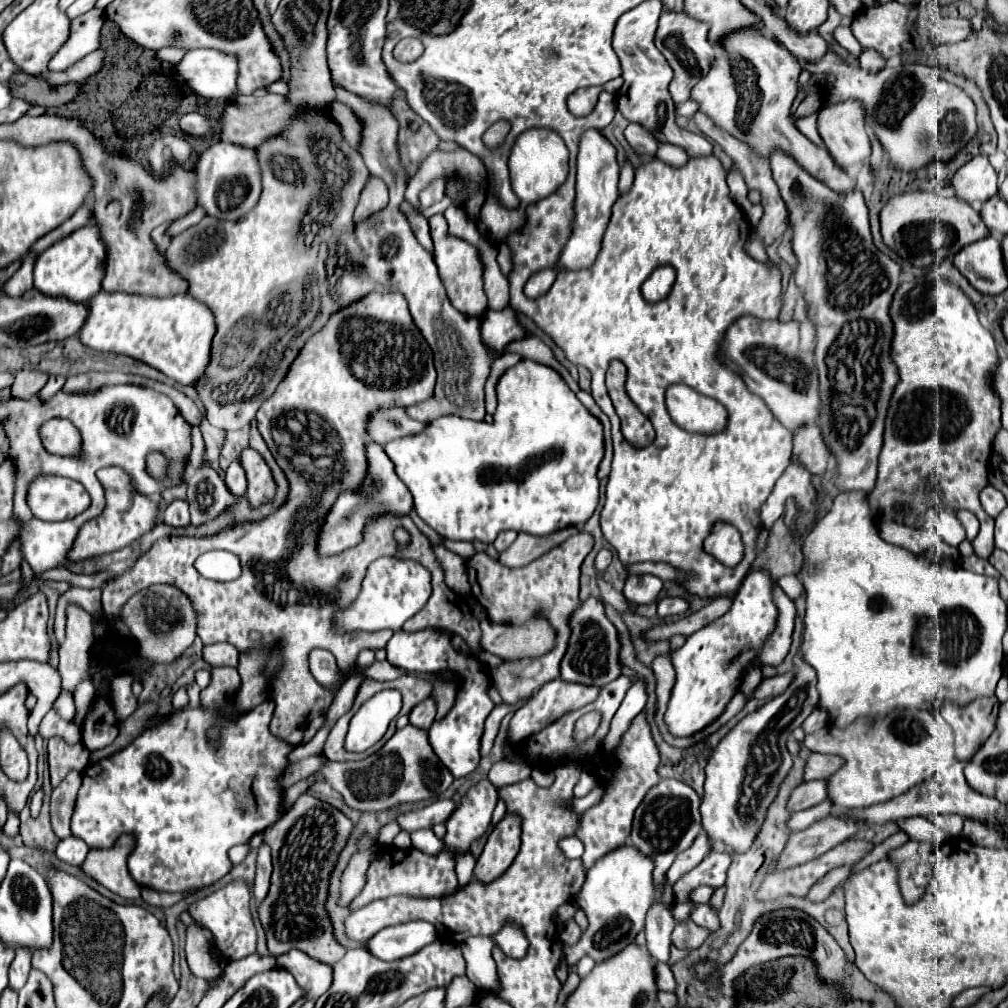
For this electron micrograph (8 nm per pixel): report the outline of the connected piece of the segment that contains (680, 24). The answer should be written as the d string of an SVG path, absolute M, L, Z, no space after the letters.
M669 11L661 13L659 29L655 33L655 45L665 55L671 69L675 71L675 77L669 85L675 103L687 101L691 87L695 87L695 83L711 69L711 63L715 59L715 47L709 43L707 31L709 31L707 25L701 25L701 21L693 21L691 17L685 17L685 13L669 13Z

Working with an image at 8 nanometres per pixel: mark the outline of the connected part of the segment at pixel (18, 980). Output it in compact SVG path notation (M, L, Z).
M19 949L9 967L9 987L13 991L19 991L25 985L29 969L31 969L31 953L25 953L25 949Z

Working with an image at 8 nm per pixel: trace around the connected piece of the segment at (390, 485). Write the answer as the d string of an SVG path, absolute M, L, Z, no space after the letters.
M369 441L365 447L365 455L367 455L367 475L363 485L357 491L341 491L337 501L325 515L325 521L319 529L319 541L317 541L317 551L321 557L337 555L349 547L359 545L363 541L363 529L371 521L383 515L405 517L413 509L413 497L409 489L403 485L403 481L397 479L393 461L387 457L385 449L379 443Z

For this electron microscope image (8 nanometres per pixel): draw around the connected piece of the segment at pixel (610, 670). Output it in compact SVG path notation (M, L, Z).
M589 597L571 617L571 639L569 649L561 661L561 679L569 683L581 683L581 685L593 685L593 687L605 687L613 679L621 675L621 663L619 663L619 637L615 625L607 619L603 603L595 597Z

